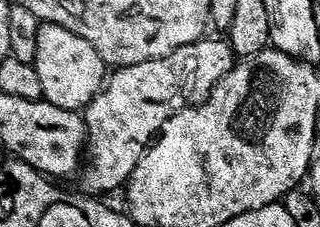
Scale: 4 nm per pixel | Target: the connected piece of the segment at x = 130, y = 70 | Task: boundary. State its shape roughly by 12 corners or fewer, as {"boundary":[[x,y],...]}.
{"boundary":[[230,40],[116,68],[85,110],[82,192],[122,190],[205,104]]}

